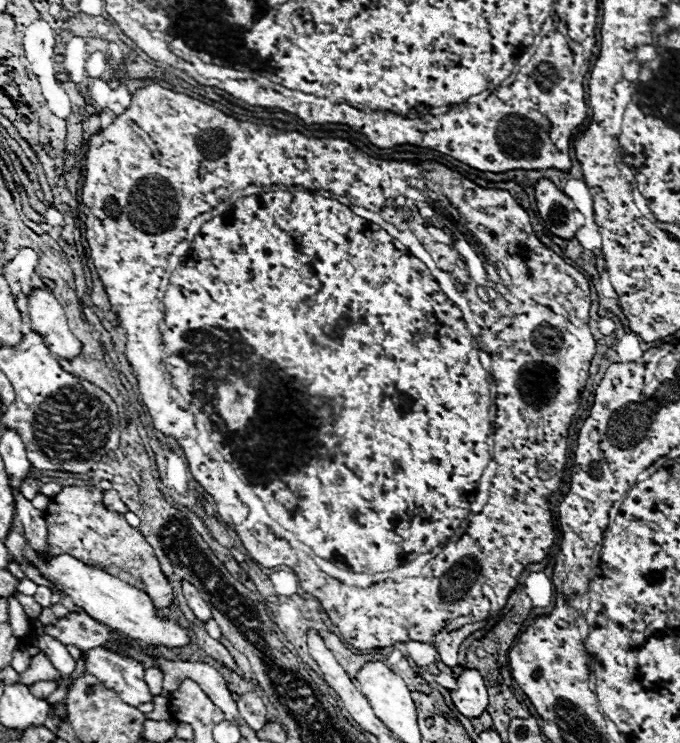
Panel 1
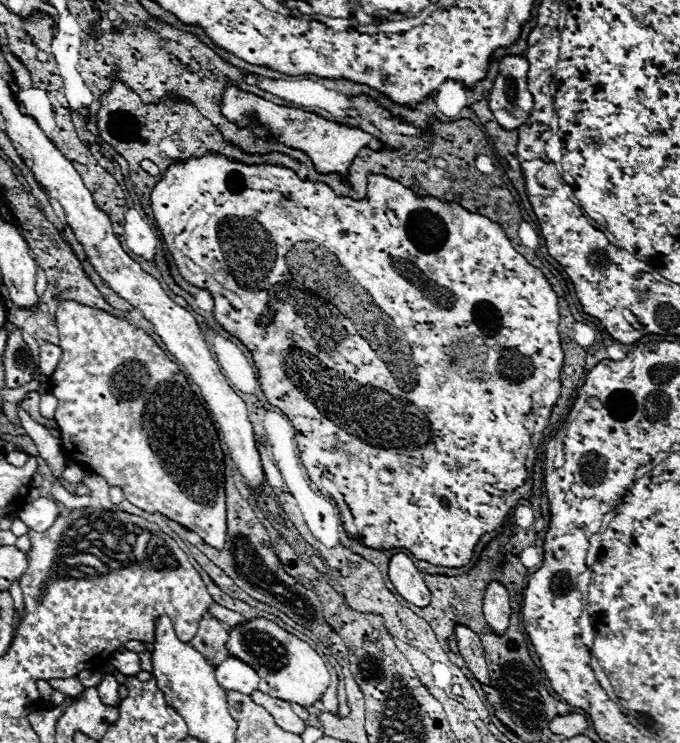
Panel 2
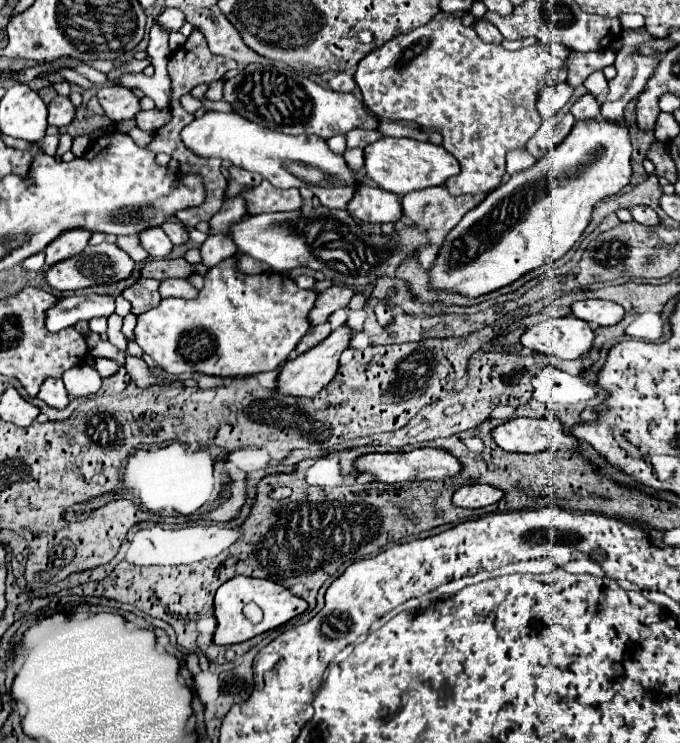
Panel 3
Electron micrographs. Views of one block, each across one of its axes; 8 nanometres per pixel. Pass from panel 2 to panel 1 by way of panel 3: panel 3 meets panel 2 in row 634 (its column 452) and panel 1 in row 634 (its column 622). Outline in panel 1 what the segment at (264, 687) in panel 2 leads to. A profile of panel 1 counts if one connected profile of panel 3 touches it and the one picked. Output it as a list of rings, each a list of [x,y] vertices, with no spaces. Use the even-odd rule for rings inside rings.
[[[58,554],[58,556],[50,556],[44,564],[44,578],[50,580],[60,592],[64,592],[66,596],[70,596],[74,600],[76,606],[80,606],[88,616],[92,616],[94,620],[100,620],[102,624],[110,626],[112,630],[144,642],[144,644],[162,644],[168,648],[178,648],[178,646],[186,646],[190,642],[188,632],[178,626],[176,622],[170,622],[166,618],[158,618],[156,610],[152,606],[152,600],[140,592],[138,588],[98,570],[92,568],[68,554]]]

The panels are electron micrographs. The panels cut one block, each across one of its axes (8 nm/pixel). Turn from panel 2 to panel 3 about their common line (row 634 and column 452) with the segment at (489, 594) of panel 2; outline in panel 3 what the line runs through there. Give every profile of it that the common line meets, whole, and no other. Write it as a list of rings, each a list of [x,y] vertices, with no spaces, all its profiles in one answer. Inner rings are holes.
[[[470,484],[456,490],[452,502],[462,508],[484,508],[496,504],[498,500],[502,500],[502,496],[504,492],[500,488],[486,486],[486,484]]]

